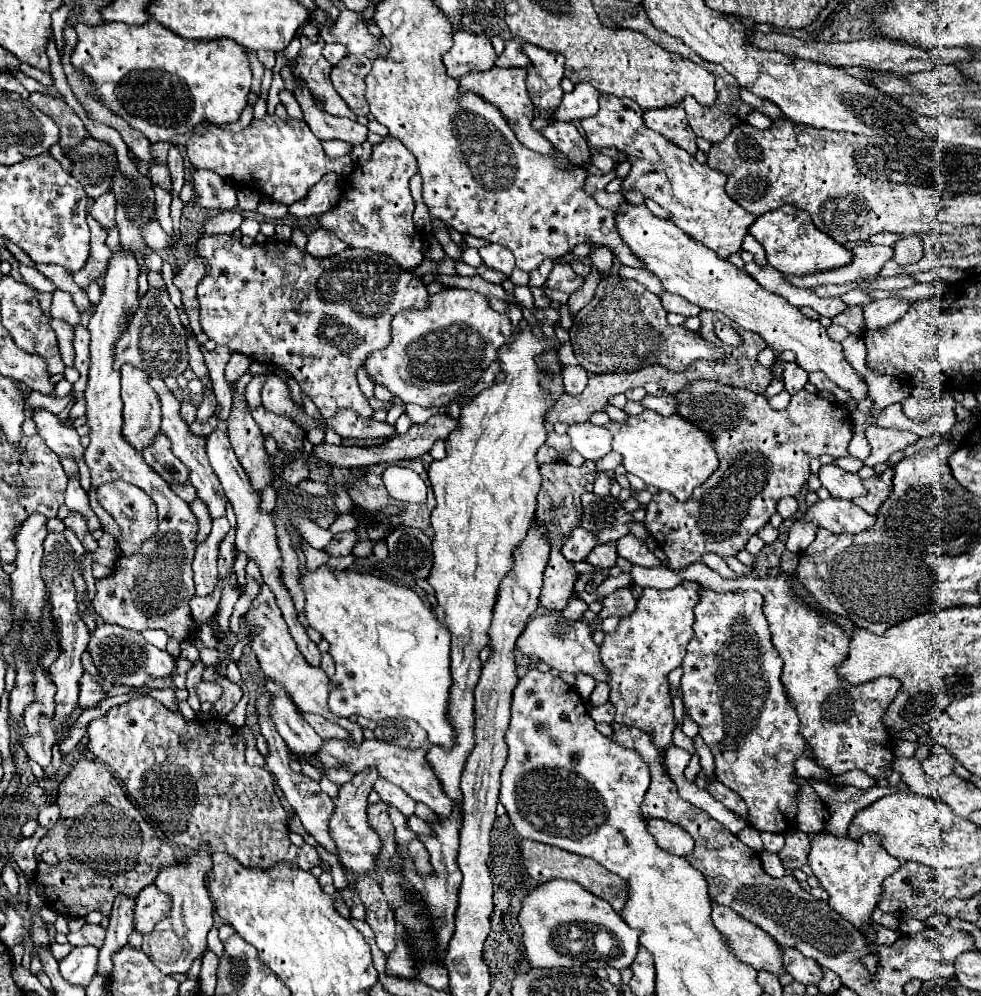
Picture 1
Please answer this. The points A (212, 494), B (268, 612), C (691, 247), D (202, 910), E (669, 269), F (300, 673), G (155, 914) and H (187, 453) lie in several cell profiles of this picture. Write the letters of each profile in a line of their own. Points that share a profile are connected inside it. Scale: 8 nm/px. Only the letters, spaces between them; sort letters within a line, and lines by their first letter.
A H
B F
C E
D
G

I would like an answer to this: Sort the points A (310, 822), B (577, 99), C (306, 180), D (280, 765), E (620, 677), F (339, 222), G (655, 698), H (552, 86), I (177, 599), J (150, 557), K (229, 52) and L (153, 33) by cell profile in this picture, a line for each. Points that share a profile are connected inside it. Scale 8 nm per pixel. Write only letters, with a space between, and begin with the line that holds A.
A D
B
C
E G
F
H
I J
K L

